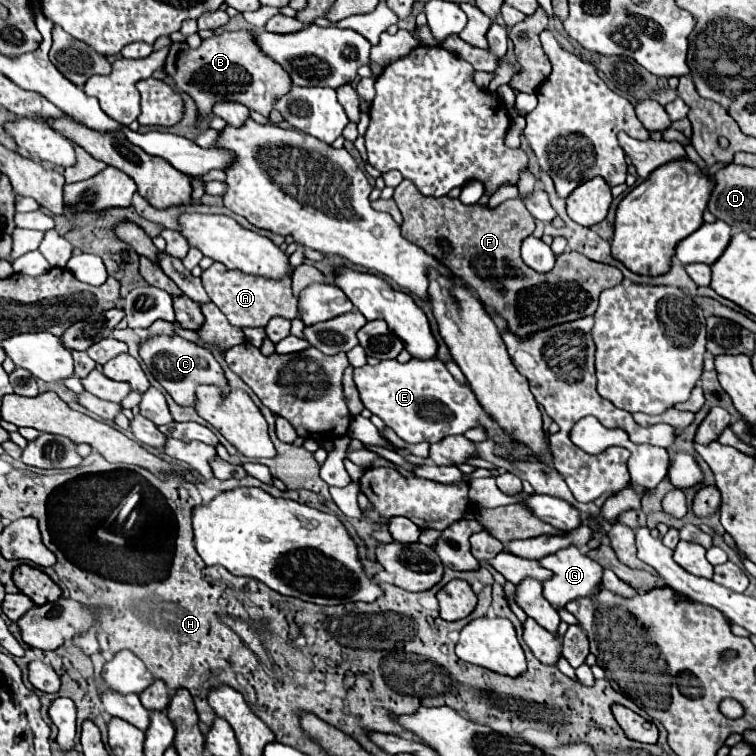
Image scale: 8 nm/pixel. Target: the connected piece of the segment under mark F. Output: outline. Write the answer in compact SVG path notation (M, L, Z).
M403 180L395 188L393 198L403 214L401 234L427 250L445 264L453 276L473 288L481 304L499 312L515 336L519 334L521 338L527 338L541 332L541 328L593 316L599 304L599 294L623 280L623 274L615 266L593 262L579 252L565 252L557 256L557 264L549 274L537 274L525 266L519 256L519 248L525 236L533 234L535 222L519 198L507 200L495 210L489 210L479 204L465 206L461 200L453 200L449 196L423 196L411 180Z

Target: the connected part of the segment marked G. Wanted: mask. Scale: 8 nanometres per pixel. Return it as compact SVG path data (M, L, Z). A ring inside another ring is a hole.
M575 546L547 554L539 564L553 572L551 580L543 582L543 596L555 608L565 606L575 598L595 594L603 576L603 568Z

